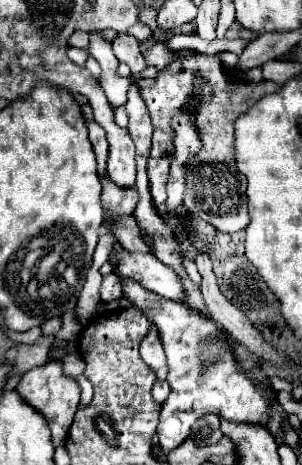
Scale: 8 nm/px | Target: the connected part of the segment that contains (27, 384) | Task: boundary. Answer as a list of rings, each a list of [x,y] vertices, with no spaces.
[[[49,360],[45,364],[25,372],[19,386],[17,386],[17,392],[21,394],[21,398],[25,402],[29,402],[35,410],[39,410],[47,418],[51,434],[53,434],[53,444],[55,446],[63,444],[67,430],[73,422],[73,416],[77,412],[79,396],[81,396],[81,386],[77,384],[77,380],[63,374],[63,362],[61,360]]]

